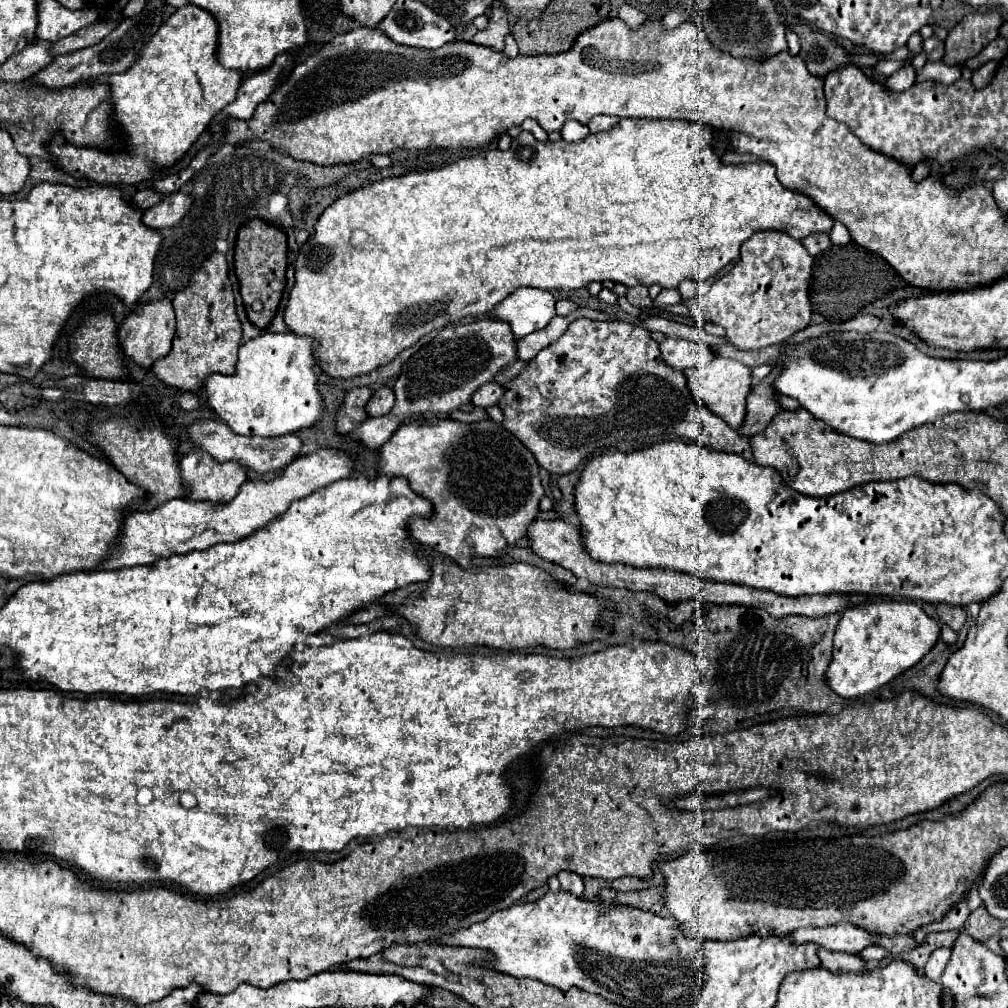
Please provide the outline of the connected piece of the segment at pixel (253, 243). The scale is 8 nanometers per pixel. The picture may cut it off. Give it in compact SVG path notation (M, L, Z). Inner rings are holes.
M256 219L238 231L234 267L240 281L240 293L244 299L248 319L260 331L264 331L272 323L278 311L286 287L286 259L288 259L288 243L286 233L280 227Z

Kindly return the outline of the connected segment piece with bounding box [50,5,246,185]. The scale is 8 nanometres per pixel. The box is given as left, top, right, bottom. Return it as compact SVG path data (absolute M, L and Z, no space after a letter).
M186 5L186 7L178 9L178 11L158 29L156 37L152 37L152 43L148 43L148 45L144 47L144 53L140 53L140 61L136 61L136 65L134 65L130 71L120 73L120 75L104 75L104 77L98 77L98 79L90 79L90 81L98 81L98 83L108 83L108 85L112 87L114 117L116 117L118 127L120 127L120 131L122 131L122 135L124 135L126 151L122 151L122 153L118 153L118 155L106 155L106 153L102 153L102 151L98 151L98 149L78 149L78 147L68 145L68 143L62 139L62 135L54 135L54 141L50 143L50 151L52 151L52 159L56 161L56 165L62 167L62 169L66 169L66 171L70 171L70 173L76 175L76 177L86 175L88 179L96 179L98 183L116 183L116 181L120 181L120 183L130 183L130 185L132 185L132 183L140 183L140 181L144 181L144 179L154 177L154 173L152 173L152 161L156 161L156 165L164 165L164 167L174 165L176 161L180 161L180 159L186 155L186 151L198 141L198 137L208 129L208 125L212 123L212 119L216 117L216 113L220 113L226 105L230 105L230 103L236 99L236 93L238 93L242 81L246 79L242 71L224 69L224 67L220 65L220 61L218 61L218 39L220 39L218 21L216 21L216 17L214 17L212 13L208 13L206 9L200 9L200 7L196 7L196 5Z

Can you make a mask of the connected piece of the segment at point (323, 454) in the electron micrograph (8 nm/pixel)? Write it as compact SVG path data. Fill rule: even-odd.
M320 447L310 455L298 457L298 461L288 465L288 469L284 469L272 481L246 481L240 487L240 493L230 503L170 499L152 511L136 511L134 515L128 515L128 521L124 523L124 545L120 545L120 555L116 553L116 561L108 561L108 565L104 565L102 569L150 565L164 557L202 551L218 543L242 541L252 533L266 529L274 519L282 517L294 501L300 501L316 493L318 489L350 477L354 469L354 455L348 455L342 449Z

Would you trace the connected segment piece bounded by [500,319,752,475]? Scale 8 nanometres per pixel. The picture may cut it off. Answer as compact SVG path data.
M574 319L566 333L556 341L552 343L550 347L542 349L530 363L528 367L524 369L524 373L510 381L508 387L506 387L506 393L504 393L504 399L500 401L500 409L504 411L504 427L516 435L536 457L536 461L550 473L554 475L568 475L576 469L580 469L592 455L596 455L596 451L600 447L616 447L620 441L636 441L636 443L648 443L652 439L662 439L666 441L668 437L670 439L686 439L686 441L694 441L694 443L700 443L708 449L714 449L714 451L726 451L726 453L736 453L736 455L742 455L744 459L752 459L752 447L750 447L750 441L748 437L740 437L740 433L732 427L728 427L716 413L712 413L710 409L706 409L696 397L692 397L692 391L688 389L686 385L686 377L682 371L676 371L672 367L668 367L660 355L660 347L658 343L650 337L650 331L644 329L644 327L638 327L638 325L630 325L630 323L624 323L624 321L592 321L592 319Z

